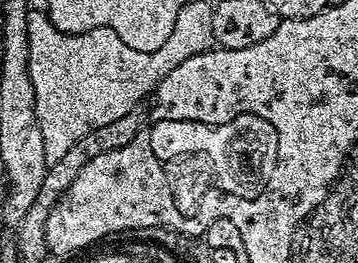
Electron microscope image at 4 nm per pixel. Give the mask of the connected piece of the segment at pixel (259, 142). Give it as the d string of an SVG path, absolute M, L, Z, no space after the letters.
M240 113L224 124L212 125L198 120L176 120L163 117L149 126L146 136L149 148L158 161L181 156L182 153L206 154L214 165L215 180L223 193L246 200L257 198L269 187L279 170L279 135L274 123L255 113Z

